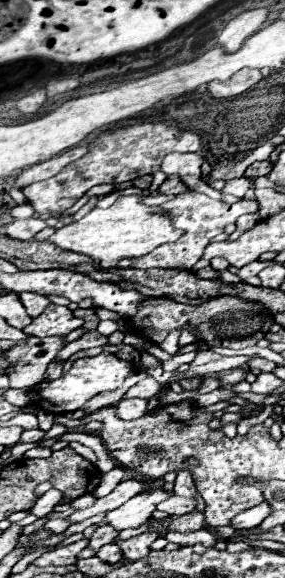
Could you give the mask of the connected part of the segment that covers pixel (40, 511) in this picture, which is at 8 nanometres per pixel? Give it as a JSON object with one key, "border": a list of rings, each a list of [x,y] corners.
{"border":[[[51,488],[49,492],[45,492],[45,494],[35,502],[35,506],[31,508],[31,514],[35,514],[37,518],[47,516],[47,514],[51,514],[51,512],[53,512],[53,508],[55,508],[61,500],[63,500],[63,492],[61,492],[61,490]]]}

